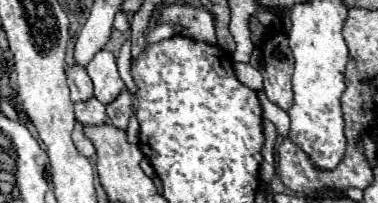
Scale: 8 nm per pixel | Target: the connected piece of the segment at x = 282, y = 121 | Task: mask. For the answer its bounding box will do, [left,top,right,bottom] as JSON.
[258,90,290,136]

